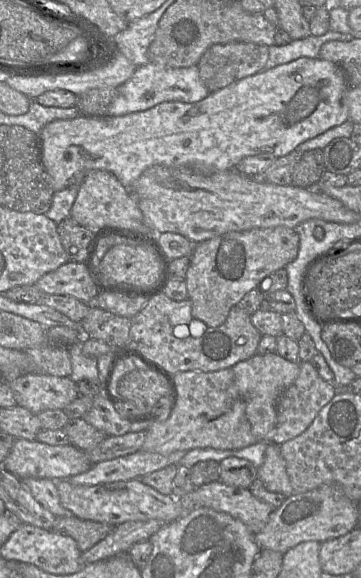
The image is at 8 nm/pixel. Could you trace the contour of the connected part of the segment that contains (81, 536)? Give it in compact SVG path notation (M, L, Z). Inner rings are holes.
M76 516L57 518L51 530L73 538L81 552L86 552L103 540L113 526L105 523L82 520Z

